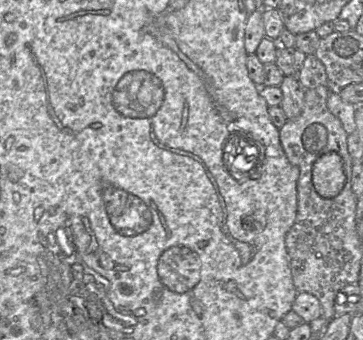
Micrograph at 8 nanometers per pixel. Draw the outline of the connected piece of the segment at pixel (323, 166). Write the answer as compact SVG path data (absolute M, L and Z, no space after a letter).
M328 152L320 156L313 164L312 181L321 197L336 197L346 184L342 157L336 152Z

